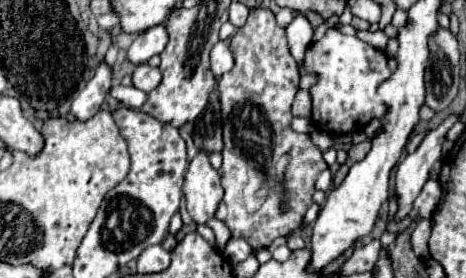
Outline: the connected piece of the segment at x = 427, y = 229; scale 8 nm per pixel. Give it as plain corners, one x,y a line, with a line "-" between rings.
421,220
419,226
413,230
411,234
411,244
413,244
413,252
417,258
427,258
429,250
427,250
427,240
431,236
431,220

